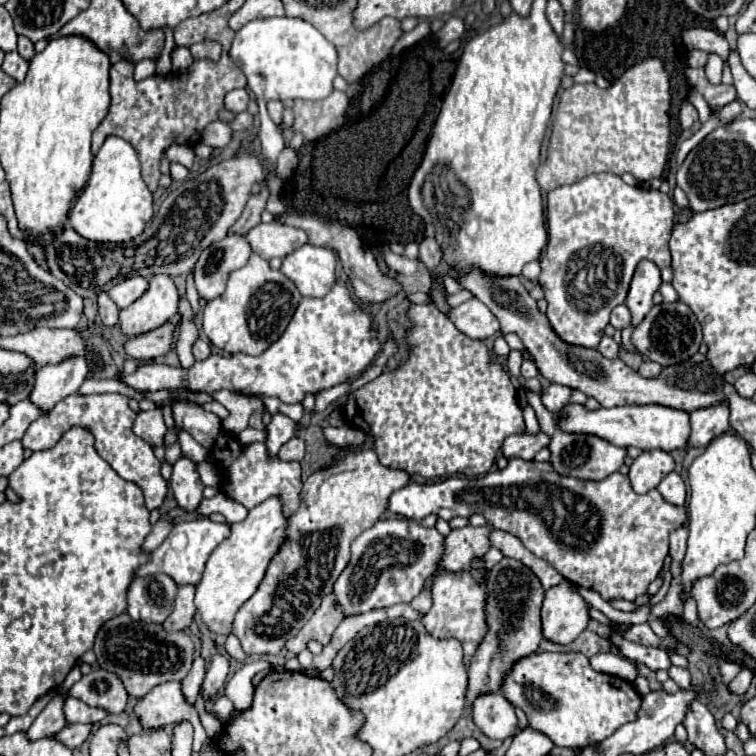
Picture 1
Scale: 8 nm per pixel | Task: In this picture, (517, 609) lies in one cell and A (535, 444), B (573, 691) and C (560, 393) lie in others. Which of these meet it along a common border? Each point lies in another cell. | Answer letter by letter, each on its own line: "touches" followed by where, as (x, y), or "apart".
A: apart
B: touches (513, 666)
C: apart

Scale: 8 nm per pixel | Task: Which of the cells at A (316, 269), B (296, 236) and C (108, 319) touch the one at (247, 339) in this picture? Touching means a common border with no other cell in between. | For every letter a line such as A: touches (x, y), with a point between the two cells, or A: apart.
A: touches (292, 281)
B: touches (260, 256)
C: apart

